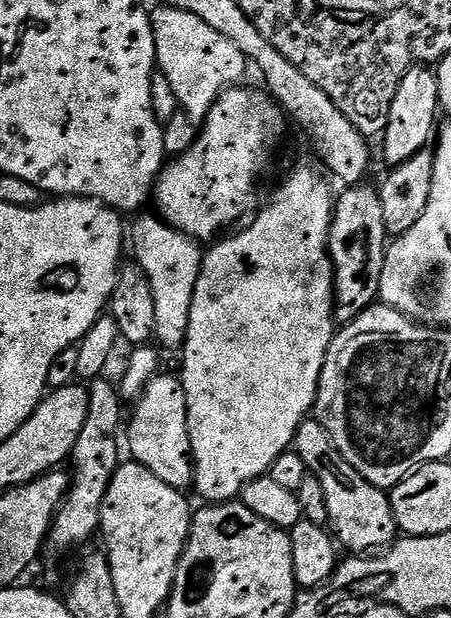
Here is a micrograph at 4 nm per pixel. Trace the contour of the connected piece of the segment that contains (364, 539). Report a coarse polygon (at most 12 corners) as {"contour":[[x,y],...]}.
{"contour":[[316,417],[292,449],[327,495],[349,552],[398,537],[389,494],[343,460]]}

